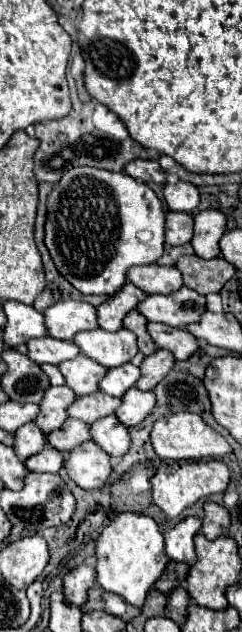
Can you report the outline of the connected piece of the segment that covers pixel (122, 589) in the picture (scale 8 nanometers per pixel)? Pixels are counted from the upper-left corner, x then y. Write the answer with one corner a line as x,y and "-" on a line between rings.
119,513
107,527
103,527
101,535
95,539
95,557
97,583
135,607
143,605
147,591
159,579
169,561
157,523
141,513

